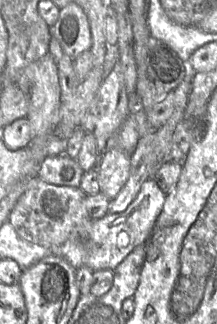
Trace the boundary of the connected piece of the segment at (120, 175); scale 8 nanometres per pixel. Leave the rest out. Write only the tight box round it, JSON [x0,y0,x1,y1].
[96,147,131,199]

